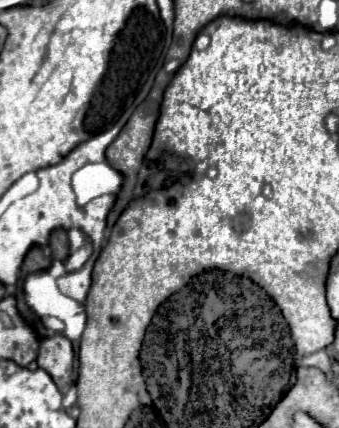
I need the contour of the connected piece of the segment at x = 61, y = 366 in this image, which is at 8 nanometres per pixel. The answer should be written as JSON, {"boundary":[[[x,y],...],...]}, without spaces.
{"boundary":[[[54,334],[54,336],[44,338],[40,342],[40,354],[38,354],[36,362],[40,368],[44,368],[52,376],[58,390],[62,394],[66,394],[72,384],[70,382],[70,372],[74,366],[72,342],[62,334]]]}

